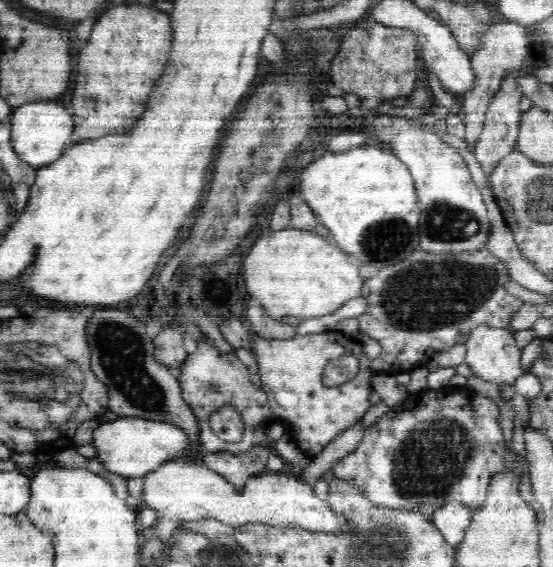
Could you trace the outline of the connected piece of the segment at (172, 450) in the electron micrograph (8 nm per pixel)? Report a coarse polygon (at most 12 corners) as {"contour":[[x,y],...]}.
{"contour":[[118,416],[88,452],[138,478],[182,459],[189,440],[165,422]]}

